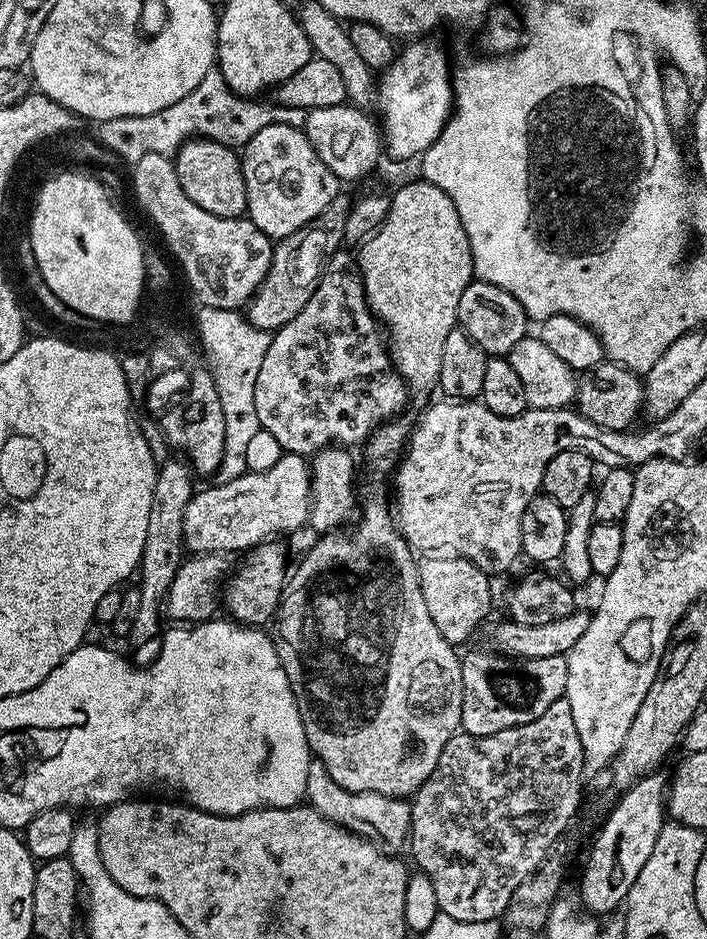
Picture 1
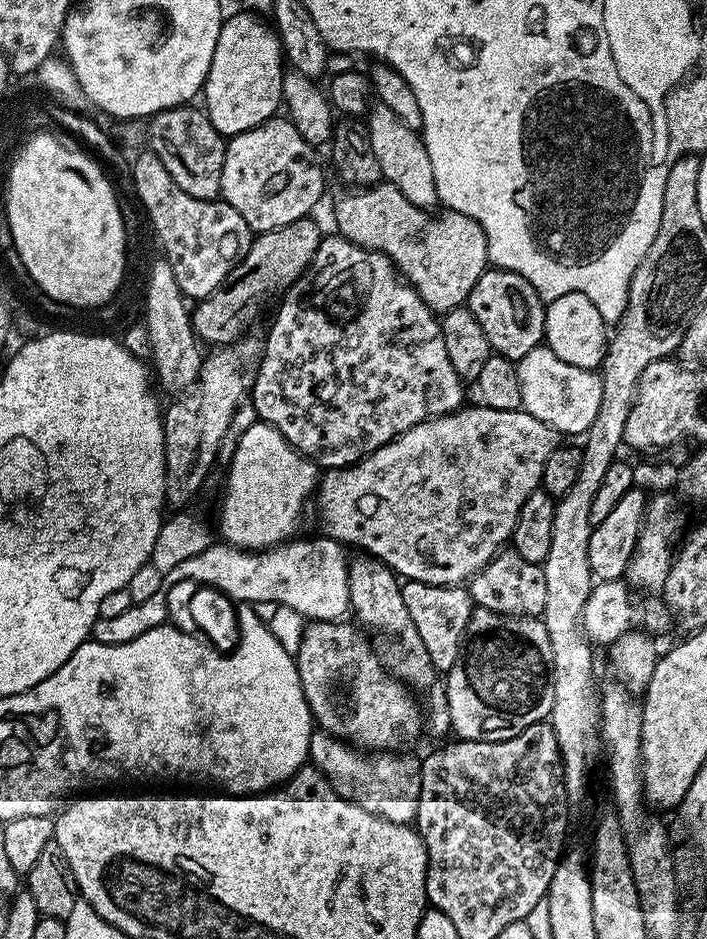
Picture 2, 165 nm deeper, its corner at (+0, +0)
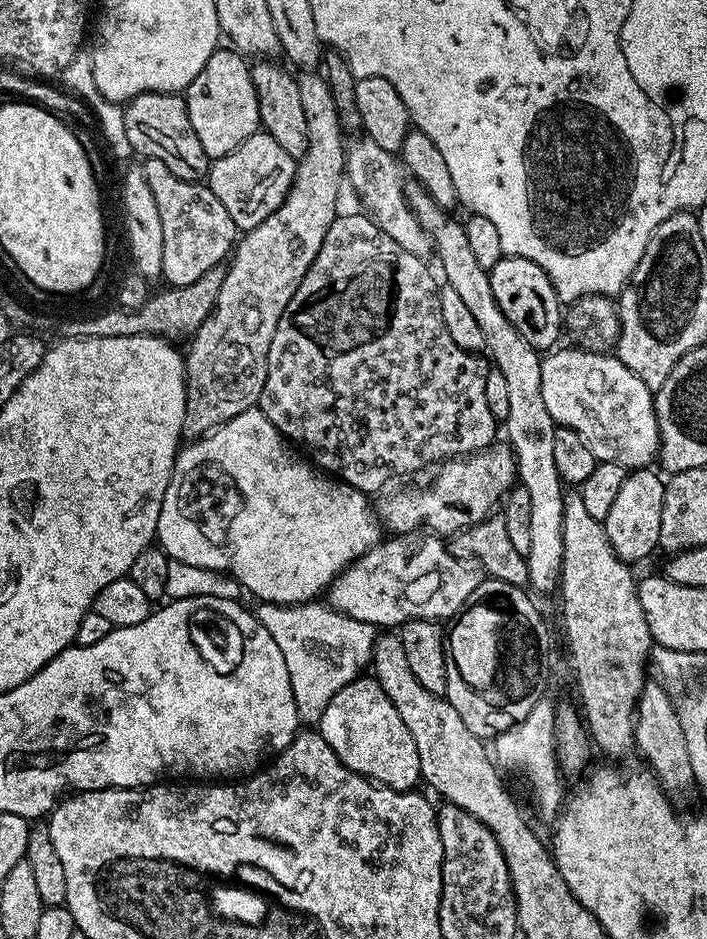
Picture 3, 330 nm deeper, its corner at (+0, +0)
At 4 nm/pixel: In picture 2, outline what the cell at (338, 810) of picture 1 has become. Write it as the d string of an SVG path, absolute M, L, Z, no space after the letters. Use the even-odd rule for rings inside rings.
M323 730L313 731L308 760L332 783L339 796L390 822L412 824L418 810L420 760L412 754L365 754L361 749Z

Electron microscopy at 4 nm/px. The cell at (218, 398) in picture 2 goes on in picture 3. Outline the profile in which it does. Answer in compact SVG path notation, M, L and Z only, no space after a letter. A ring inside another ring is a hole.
M301 71L296 81L306 117L306 154L299 157L294 182L282 206L278 206L266 222L258 222L258 226L247 229L239 237L227 261L216 304L206 322L202 322L196 335L191 337L189 344L192 345L188 352L186 348L184 381L188 397L183 435L189 441L207 436L218 426L230 422L230 418L259 405L262 386L266 386L270 342L274 338L274 330L278 330L278 318L282 318L286 306L290 306L290 298L294 298L294 290L298 290L302 278L306 278L306 270L310 270L314 258L318 258L318 250L322 250L322 242L326 239L326 230L330 230L330 222L334 222L338 214L339 208L336 207L340 204L340 183L343 185L346 180L346 133L340 125L338 106L330 95L328 81L319 71Z

